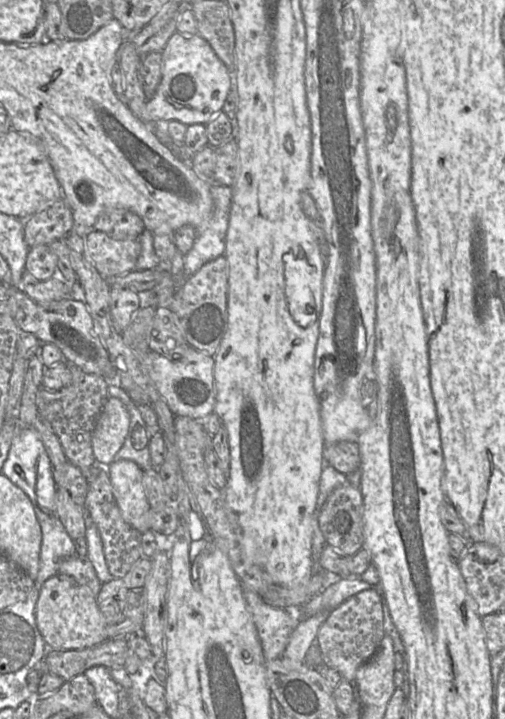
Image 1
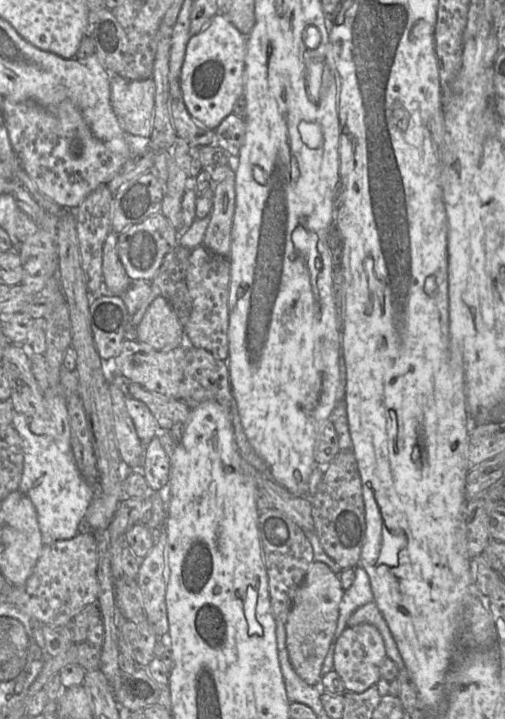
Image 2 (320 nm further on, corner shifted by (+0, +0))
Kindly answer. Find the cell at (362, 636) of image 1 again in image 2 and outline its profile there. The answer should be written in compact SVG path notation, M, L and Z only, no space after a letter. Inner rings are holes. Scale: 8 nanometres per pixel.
M371 624L347 627L338 638L334 650L334 671L341 677L345 691L362 693L381 679L380 668L386 657L383 638Z

